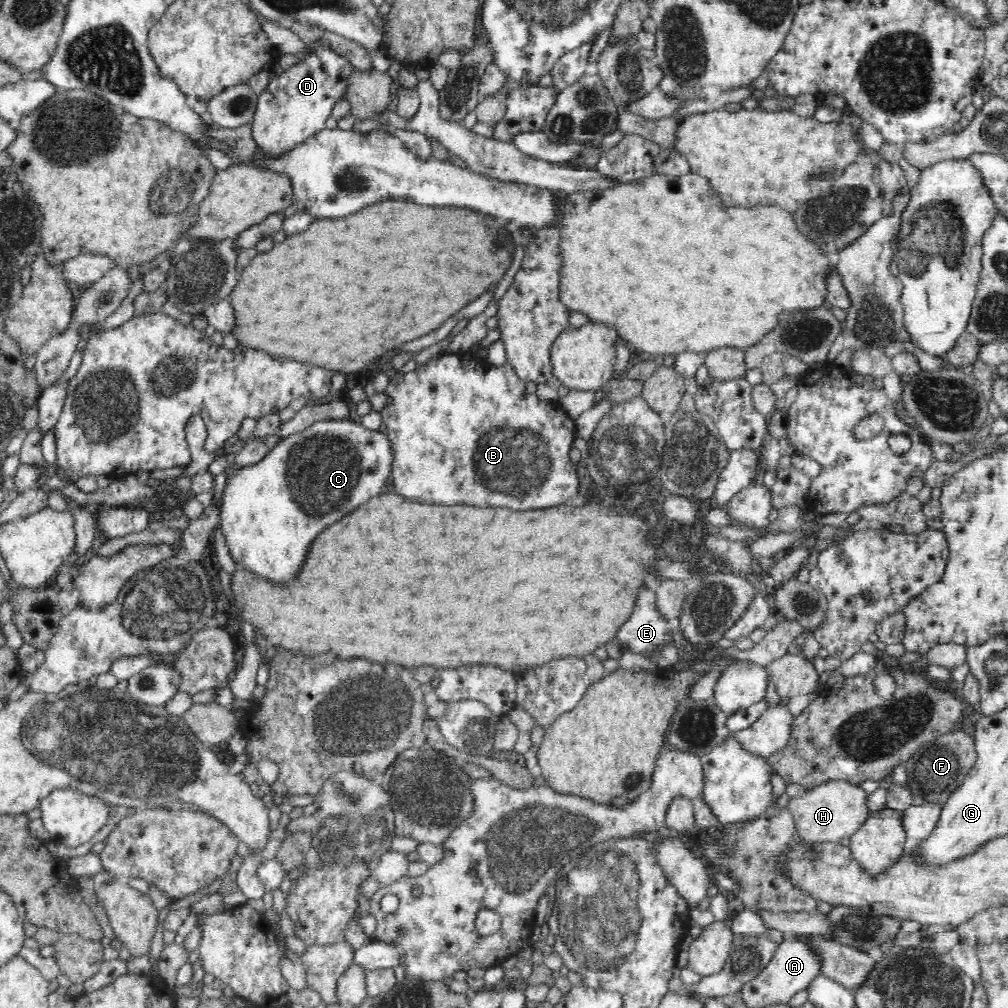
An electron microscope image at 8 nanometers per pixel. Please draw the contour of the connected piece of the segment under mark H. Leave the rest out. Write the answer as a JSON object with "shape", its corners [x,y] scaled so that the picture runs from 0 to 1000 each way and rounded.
{"shape":[[[825,773],[804,784],[794,785],[783,794],[781,803],[788,811],[790,824],[798,835],[831,836],[835,831],[843,831],[861,813],[861,807],[865,804],[861,802],[860,796],[861,788],[852,779],[843,778],[838,774]]]}

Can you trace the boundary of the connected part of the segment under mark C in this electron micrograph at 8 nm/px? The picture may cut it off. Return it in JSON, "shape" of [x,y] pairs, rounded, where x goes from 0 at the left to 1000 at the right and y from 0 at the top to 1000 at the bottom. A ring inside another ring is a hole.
{"shape":[[[345,415],[316,418],[301,429],[276,437],[264,454],[250,462],[233,464],[232,460],[226,460],[224,451],[220,451],[206,463],[211,472],[224,471],[218,504],[218,530],[224,534],[227,551],[235,560],[240,558],[252,571],[270,579],[290,579],[306,558],[308,542],[313,532],[323,526],[325,520],[345,512],[363,496],[377,490],[379,482],[387,477],[389,445],[383,431],[364,427]]]}

